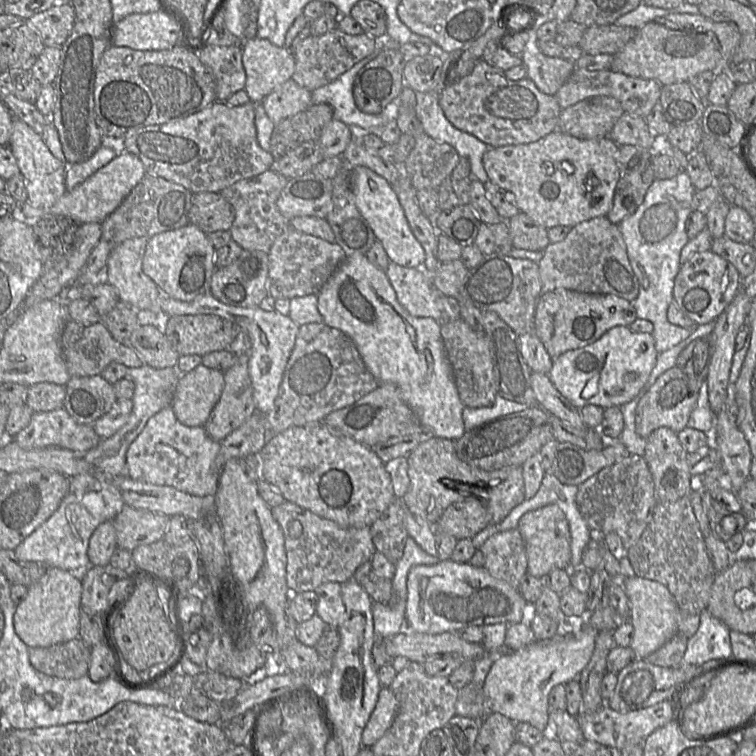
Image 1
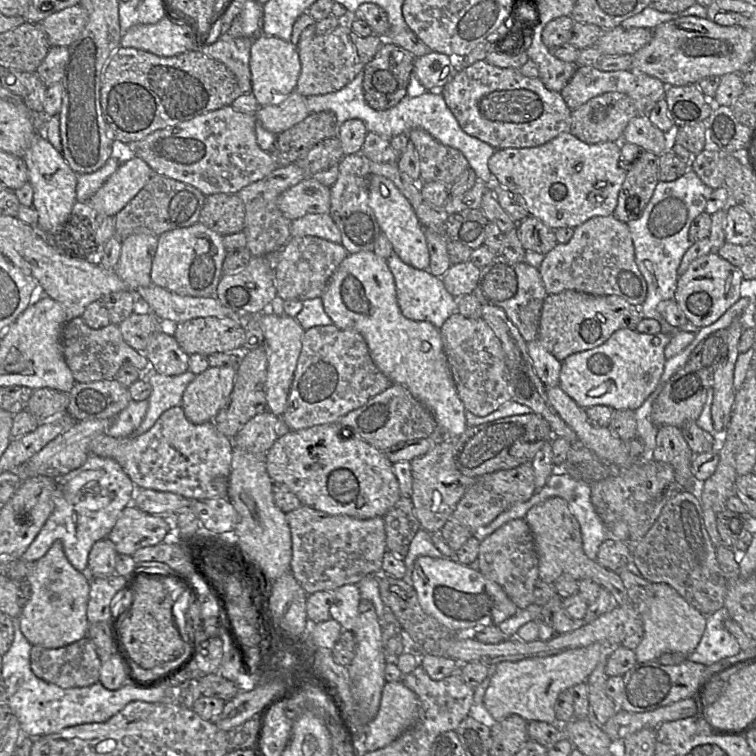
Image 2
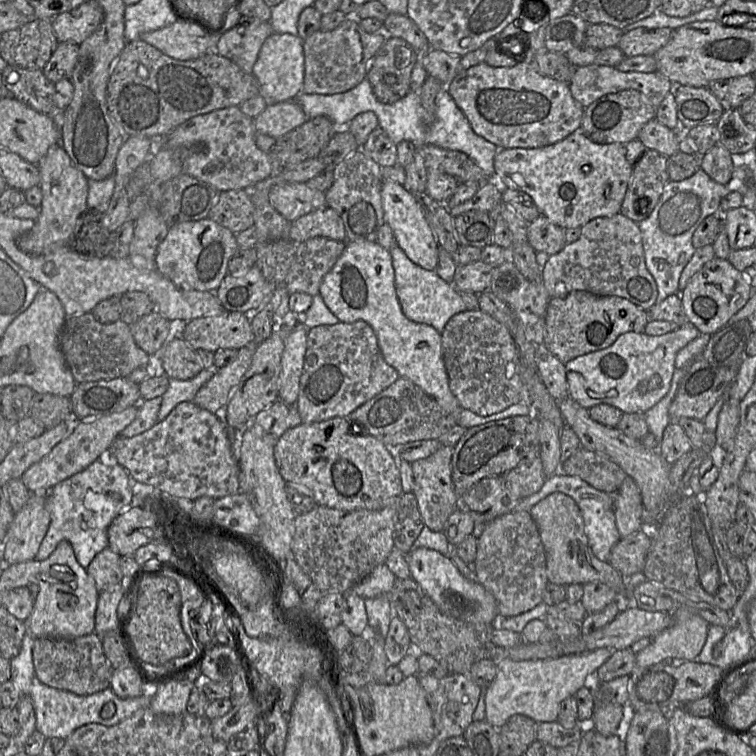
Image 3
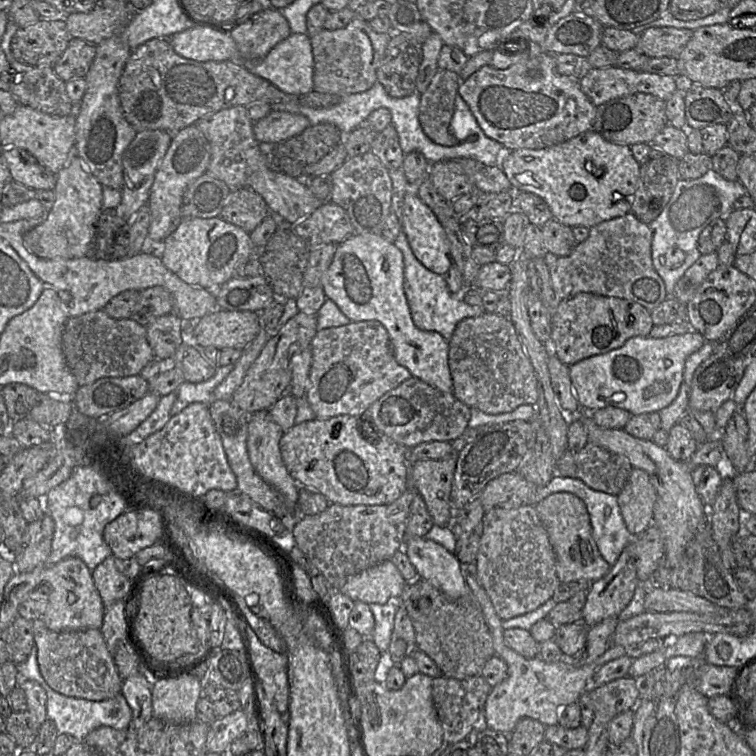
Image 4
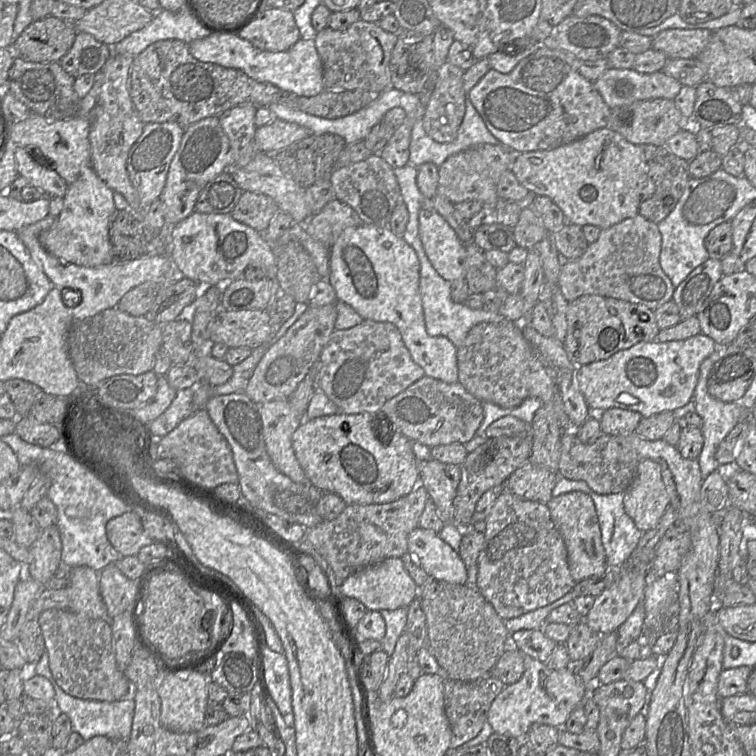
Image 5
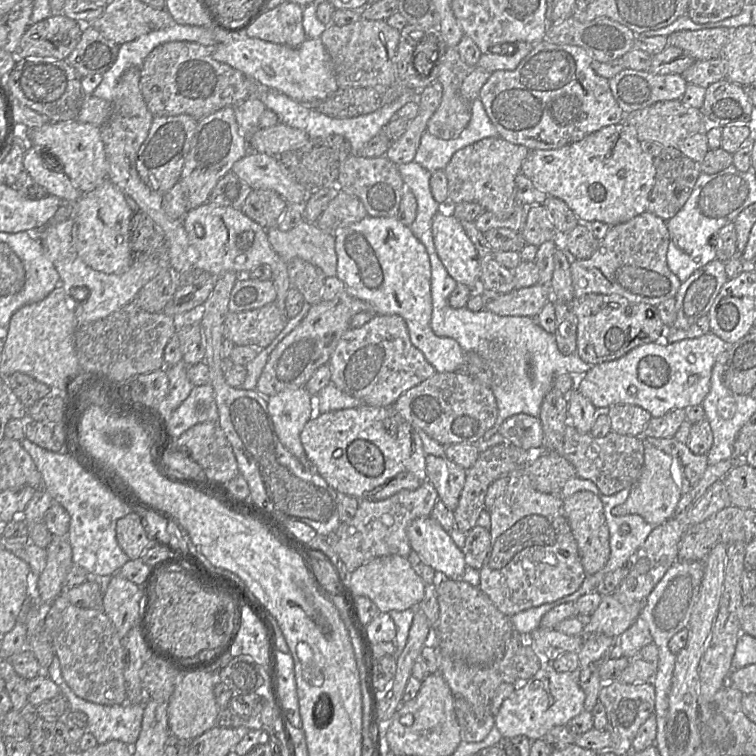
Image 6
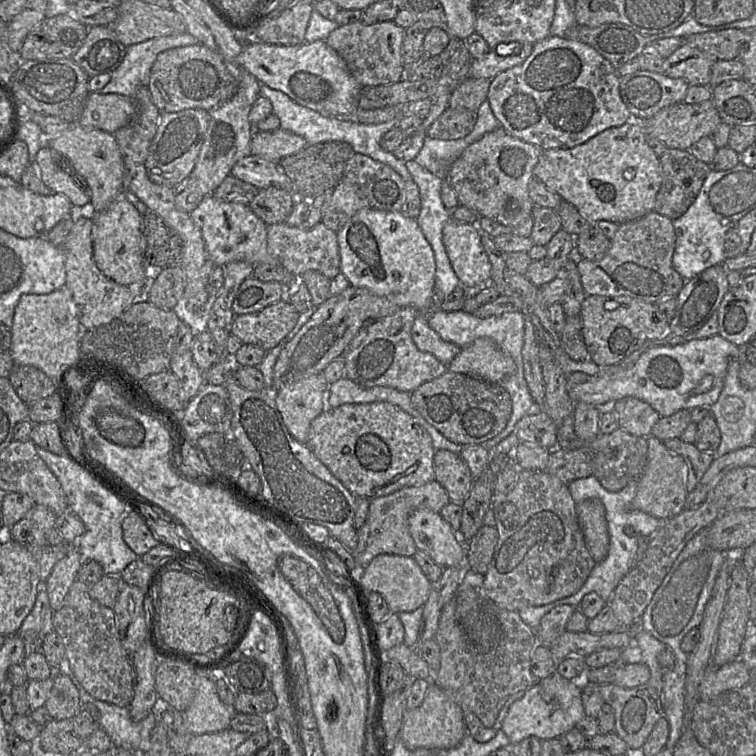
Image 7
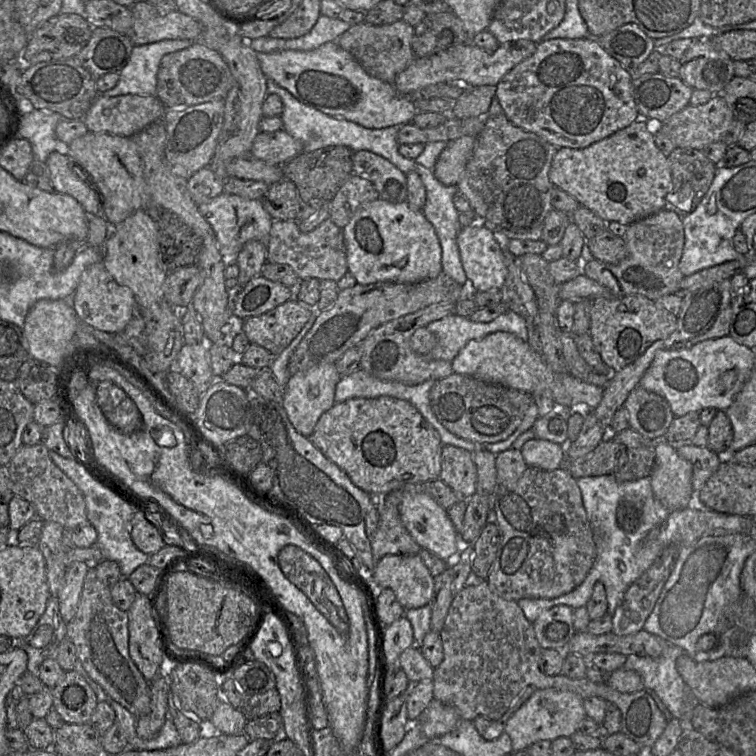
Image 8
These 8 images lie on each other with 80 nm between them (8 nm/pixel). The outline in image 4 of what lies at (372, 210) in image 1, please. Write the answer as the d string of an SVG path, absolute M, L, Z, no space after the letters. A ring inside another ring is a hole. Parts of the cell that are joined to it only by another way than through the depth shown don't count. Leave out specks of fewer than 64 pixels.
M414 191L404 197L400 224L415 257L443 276L452 265L449 240L434 212Z

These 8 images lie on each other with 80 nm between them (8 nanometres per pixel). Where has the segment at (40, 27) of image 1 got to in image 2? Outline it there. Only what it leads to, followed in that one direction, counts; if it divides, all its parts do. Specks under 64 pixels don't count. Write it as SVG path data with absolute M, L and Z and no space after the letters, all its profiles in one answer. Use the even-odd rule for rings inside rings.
M78 4L48 16L40 24L50 46L69 47L80 37L87 22L88 13Z

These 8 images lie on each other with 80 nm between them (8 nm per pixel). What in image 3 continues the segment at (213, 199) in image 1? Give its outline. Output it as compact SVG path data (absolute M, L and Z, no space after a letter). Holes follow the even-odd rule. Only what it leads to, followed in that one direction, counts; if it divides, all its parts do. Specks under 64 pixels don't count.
M248 189L221 191L208 219L229 229L234 234L254 225L254 206Z

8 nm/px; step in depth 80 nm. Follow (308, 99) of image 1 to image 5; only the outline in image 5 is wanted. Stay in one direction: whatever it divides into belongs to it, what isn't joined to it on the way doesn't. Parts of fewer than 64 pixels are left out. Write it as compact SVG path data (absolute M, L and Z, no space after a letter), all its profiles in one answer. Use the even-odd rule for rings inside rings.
M281 119L258 127L255 142L260 152L270 152L287 147L311 134L311 131L296 123Z

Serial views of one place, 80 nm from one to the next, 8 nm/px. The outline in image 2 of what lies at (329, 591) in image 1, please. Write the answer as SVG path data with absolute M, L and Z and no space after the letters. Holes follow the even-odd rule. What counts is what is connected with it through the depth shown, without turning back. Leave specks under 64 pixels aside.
M343 585L332 591L335 603L329 608L332 620L347 631L353 632L358 618L361 595L356 585Z

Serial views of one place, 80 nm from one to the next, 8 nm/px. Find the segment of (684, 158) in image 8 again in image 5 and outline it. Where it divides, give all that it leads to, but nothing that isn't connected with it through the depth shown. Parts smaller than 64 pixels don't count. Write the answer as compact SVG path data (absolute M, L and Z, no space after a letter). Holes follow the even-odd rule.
M658 147L648 163L648 180L638 214L655 224L675 208L690 180L689 162Z

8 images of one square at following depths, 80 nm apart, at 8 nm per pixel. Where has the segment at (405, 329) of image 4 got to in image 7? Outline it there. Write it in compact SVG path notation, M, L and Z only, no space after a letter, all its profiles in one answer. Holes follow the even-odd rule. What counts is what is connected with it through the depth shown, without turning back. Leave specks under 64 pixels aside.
M367 207L358 211L337 232L337 239L341 273L348 278L351 286L366 288L376 295L387 297L400 308L416 309L419 314L411 330L414 344L448 366L461 348L444 341L428 324L435 299L436 262L434 251L417 220L401 212Z

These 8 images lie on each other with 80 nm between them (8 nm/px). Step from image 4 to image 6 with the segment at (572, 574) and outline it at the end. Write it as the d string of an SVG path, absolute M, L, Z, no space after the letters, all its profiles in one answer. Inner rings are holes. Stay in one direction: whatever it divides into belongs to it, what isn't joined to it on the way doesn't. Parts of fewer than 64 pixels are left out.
M579 491L563 498L563 510L577 542L586 575L598 572L605 566L610 555L609 529L601 500L589 491Z

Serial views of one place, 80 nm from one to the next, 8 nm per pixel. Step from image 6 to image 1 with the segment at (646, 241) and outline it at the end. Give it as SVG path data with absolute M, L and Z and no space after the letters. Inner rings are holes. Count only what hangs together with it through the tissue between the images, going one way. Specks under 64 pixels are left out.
M606 216L579 223L564 240L550 243L543 251L538 270L543 293L567 289L592 295L615 295L629 302L639 293L639 282L620 229Z

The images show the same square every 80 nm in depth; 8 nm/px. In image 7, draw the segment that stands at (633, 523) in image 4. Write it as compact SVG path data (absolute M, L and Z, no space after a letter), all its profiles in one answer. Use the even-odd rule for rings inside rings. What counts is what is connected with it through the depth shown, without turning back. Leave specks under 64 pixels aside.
M653 436L647 437L647 440L648 462L643 475L638 480L637 492L631 506L635 510L661 520L668 520L685 510L688 495L688 464L682 456L668 450L662 440Z

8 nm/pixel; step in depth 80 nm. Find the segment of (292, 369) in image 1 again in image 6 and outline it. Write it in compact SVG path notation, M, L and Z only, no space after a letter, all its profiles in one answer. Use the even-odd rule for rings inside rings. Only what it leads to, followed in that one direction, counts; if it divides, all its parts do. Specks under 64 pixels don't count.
M375 315L363 326L348 329L339 340L328 364L331 382L339 390L360 400L361 405L372 407L391 406L407 390L436 373L435 368L426 360L424 354L412 344L407 324L398 315Z

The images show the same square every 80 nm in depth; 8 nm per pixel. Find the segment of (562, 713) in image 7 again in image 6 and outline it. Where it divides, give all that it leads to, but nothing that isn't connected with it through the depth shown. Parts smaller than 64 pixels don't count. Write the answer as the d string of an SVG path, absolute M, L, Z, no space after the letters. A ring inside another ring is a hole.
M545 664L530 679L522 681L503 701L495 716L495 727L503 738L525 736L539 740L553 727L567 725L579 715L584 710L584 701L585 694L575 674L556 672Z

